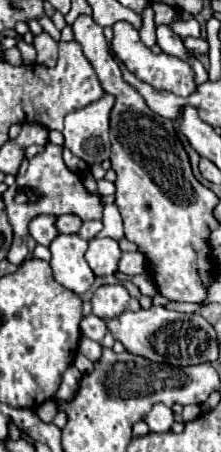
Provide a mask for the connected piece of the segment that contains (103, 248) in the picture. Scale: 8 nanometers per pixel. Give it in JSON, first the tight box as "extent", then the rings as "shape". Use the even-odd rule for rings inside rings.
{"extent":[85,238,121,276],"shape":[[[93,238],[89,242],[89,250],[85,254],[91,270],[95,272],[95,276],[105,276],[105,274],[113,274],[113,270],[117,270],[119,258],[121,258],[121,248],[117,244],[117,240],[113,238]]]}

